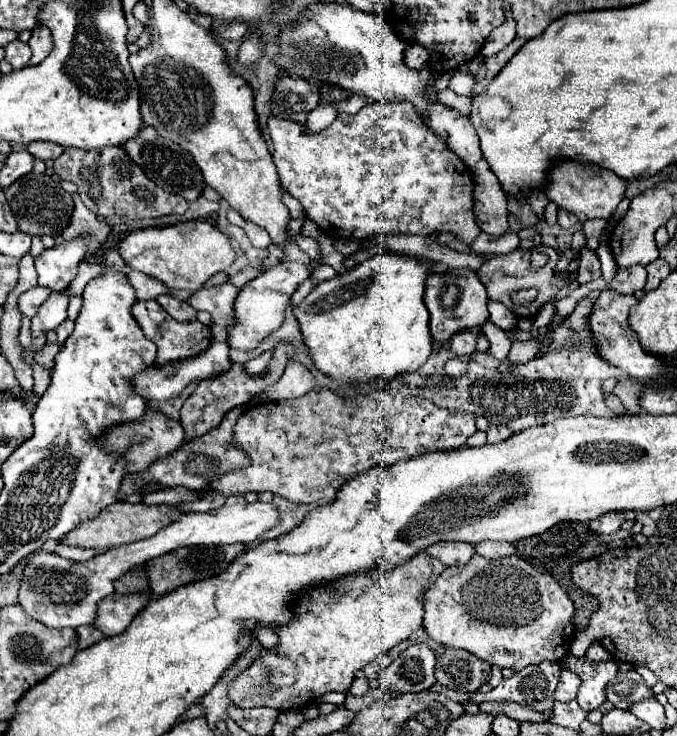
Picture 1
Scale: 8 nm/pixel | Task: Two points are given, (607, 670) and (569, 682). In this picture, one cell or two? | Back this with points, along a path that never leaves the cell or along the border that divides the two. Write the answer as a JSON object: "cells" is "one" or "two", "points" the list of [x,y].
{"cells":"two","points":[[562,667],[568,667],[568,669],[571,669],[572,671],[574,671],[575,674],[579,675],[580,684],[575,699]]}

